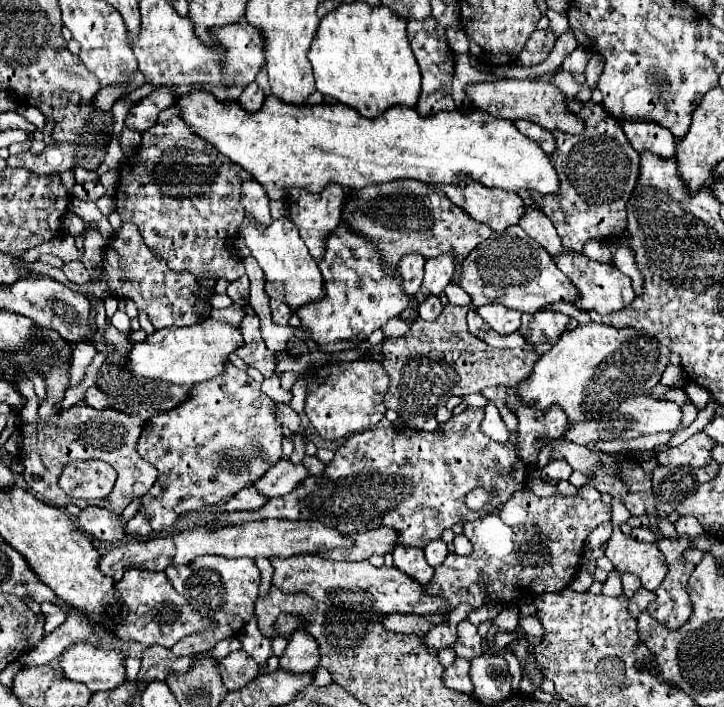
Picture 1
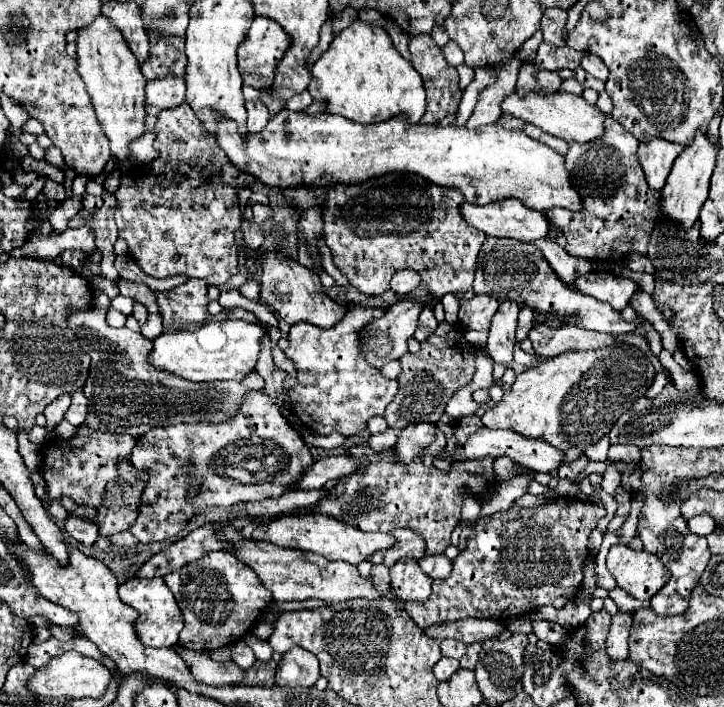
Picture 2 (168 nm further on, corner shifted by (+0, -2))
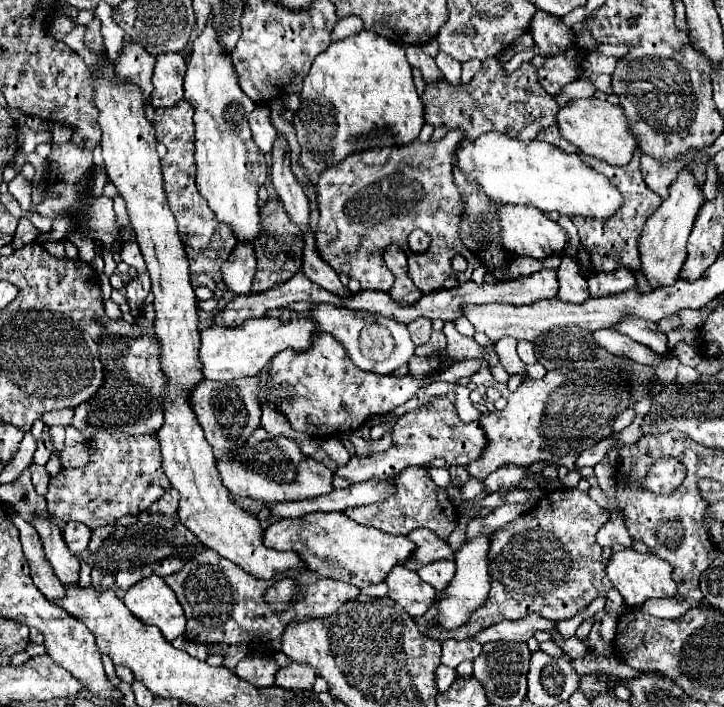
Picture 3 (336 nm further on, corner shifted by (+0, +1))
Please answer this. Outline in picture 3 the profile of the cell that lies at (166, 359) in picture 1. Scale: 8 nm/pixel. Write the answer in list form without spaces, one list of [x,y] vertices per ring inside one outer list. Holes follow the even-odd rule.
[[[252,318],[246,322],[246,326],[240,328],[220,328],[220,326],[208,326],[202,330],[202,346],[200,346],[200,360],[202,360],[202,372],[208,380],[234,380],[234,378],[246,378],[260,374],[266,364],[282,350],[290,348],[296,354],[306,352],[312,346],[312,338],[318,334],[318,324],[308,318],[292,318],[292,320],[280,320],[280,318]]]

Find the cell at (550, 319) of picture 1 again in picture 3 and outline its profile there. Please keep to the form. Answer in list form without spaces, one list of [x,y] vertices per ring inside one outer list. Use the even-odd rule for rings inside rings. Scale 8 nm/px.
[[[614,328],[596,330],[596,332],[594,332],[594,342],[598,342],[602,348],[606,348],[606,350],[612,352],[612,354],[632,358],[634,362],[640,362],[640,364],[644,364],[644,366],[656,368],[656,366],[662,362],[662,358],[660,358],[658,354],[654,354],[650,348],[634,342],[632,338],[616,332]]]

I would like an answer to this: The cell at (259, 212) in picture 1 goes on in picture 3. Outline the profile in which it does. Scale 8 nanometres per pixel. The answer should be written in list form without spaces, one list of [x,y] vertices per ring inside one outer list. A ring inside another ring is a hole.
[[[236,244],[230,258],[222,264],[222,282],[228,292],[250,294],[252,278],[256,272],[256,254],[250,244]]]

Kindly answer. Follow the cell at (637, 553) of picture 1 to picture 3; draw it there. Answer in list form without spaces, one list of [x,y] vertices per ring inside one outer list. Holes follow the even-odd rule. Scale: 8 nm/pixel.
[[[632,548],[614,552],[610,556],[606,574],[610,582],[614,584],[614,588],[622,594],[624,602],[632,608],[642,606],[648,598],[676,598],[678,596],[676,582],[672,580],[672,566],[654,554],[640,554]]]

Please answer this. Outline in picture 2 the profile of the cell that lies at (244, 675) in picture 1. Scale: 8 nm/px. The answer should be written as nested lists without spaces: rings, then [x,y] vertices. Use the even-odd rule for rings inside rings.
[[[236,641],[236,643],[230,647],[230,653],[232,653],[232,661],[234,661],[242,671],[248,671],[248,669],[256,663],[256,657],[254,657],[252,649],[250,649],[244,641]]]

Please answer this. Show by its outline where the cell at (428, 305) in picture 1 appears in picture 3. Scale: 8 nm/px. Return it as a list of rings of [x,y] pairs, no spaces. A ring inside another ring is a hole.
[[[418,318],[412,324],[408,324],[408,332],[410,332],[410,338],[416,346],[426,344],[430,338],[430,332],[432,332],[432,322],[428,318]]]

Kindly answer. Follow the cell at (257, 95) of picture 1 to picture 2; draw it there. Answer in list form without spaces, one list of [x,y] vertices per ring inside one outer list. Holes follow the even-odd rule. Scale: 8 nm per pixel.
[[[246,101],[246,111],[248,111],[248,133],[260,133],[270,117],[266,105],[262,101]]]

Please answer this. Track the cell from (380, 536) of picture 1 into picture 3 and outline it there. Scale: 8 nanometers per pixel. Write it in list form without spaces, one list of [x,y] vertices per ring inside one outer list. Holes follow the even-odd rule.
[[[418,528],[418,530],[412,530],[408,534],[408,538],[416,544],[416,550],[414,550],[410,562],[404,562],[404,566],[408,566],[414,572],[418,572],[422,566],[426,566],[430,562],[454,560],[454,552],[448,546],[448,542],[438,538],[432,530]]]

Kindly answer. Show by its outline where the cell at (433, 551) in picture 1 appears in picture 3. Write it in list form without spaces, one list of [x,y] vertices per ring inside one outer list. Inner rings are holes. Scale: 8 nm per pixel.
[[[432,562],[430,566],[418,570],[418,576],[428,582],[434,590],[444,590],[450,580],[454,578],[454,572],[456,572],[456,564],[454,562]]]

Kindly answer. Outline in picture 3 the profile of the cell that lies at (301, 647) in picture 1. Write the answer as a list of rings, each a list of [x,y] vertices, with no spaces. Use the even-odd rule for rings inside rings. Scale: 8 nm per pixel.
[[[292,662],[290,666],[278,670],[274,686],[282,686],[286,690],[310,690],[314,680],[316,680],[314,668]]]

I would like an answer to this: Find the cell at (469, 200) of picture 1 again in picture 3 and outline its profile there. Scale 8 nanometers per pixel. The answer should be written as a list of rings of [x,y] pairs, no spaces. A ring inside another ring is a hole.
[[[502,206],[498,210],[498,220],[502,226],[502,244],[508,252],[518,256],[532,256],[544,260],[548,256],[564,256],[568,250],[568,234],[556,222],[552,222],[544,212],[534,210],[534,206]]]

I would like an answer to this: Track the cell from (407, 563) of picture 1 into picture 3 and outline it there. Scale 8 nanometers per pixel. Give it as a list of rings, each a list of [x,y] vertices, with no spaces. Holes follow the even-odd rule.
[[[394,566],[386,578],[388,598],[400,604],[412,618],[420,618],[434,604],[436,590],[428,586],[420,576],[404,566]]]

